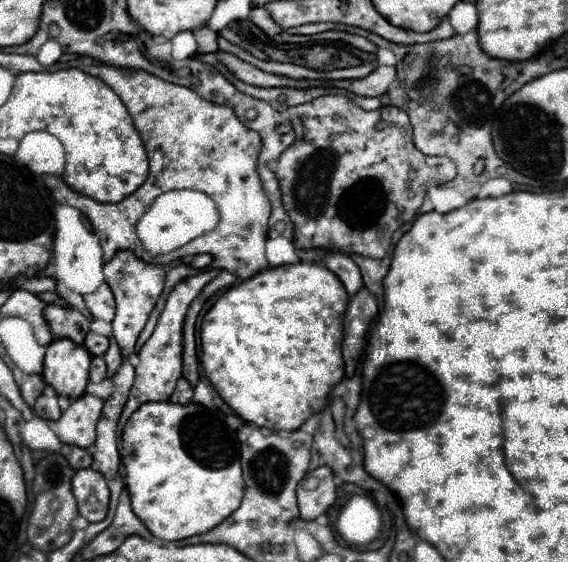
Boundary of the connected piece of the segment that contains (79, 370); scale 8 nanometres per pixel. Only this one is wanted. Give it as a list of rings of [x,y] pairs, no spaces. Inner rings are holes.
[[[54,339],[46,347],[42,377],[56,393],[76,399],[86,389],[90,361],[92,355],[86,349],[78,349],[70,339]]]

